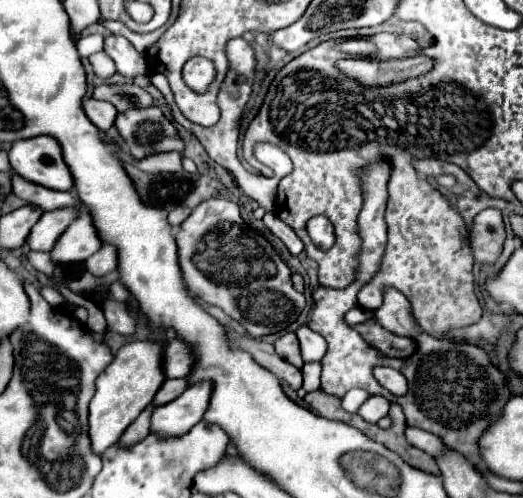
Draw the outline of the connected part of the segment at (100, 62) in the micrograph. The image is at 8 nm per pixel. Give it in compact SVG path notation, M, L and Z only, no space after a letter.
M104 51L91 55L89 61L95 74L101 78L109 78L117 71L114 61Z

